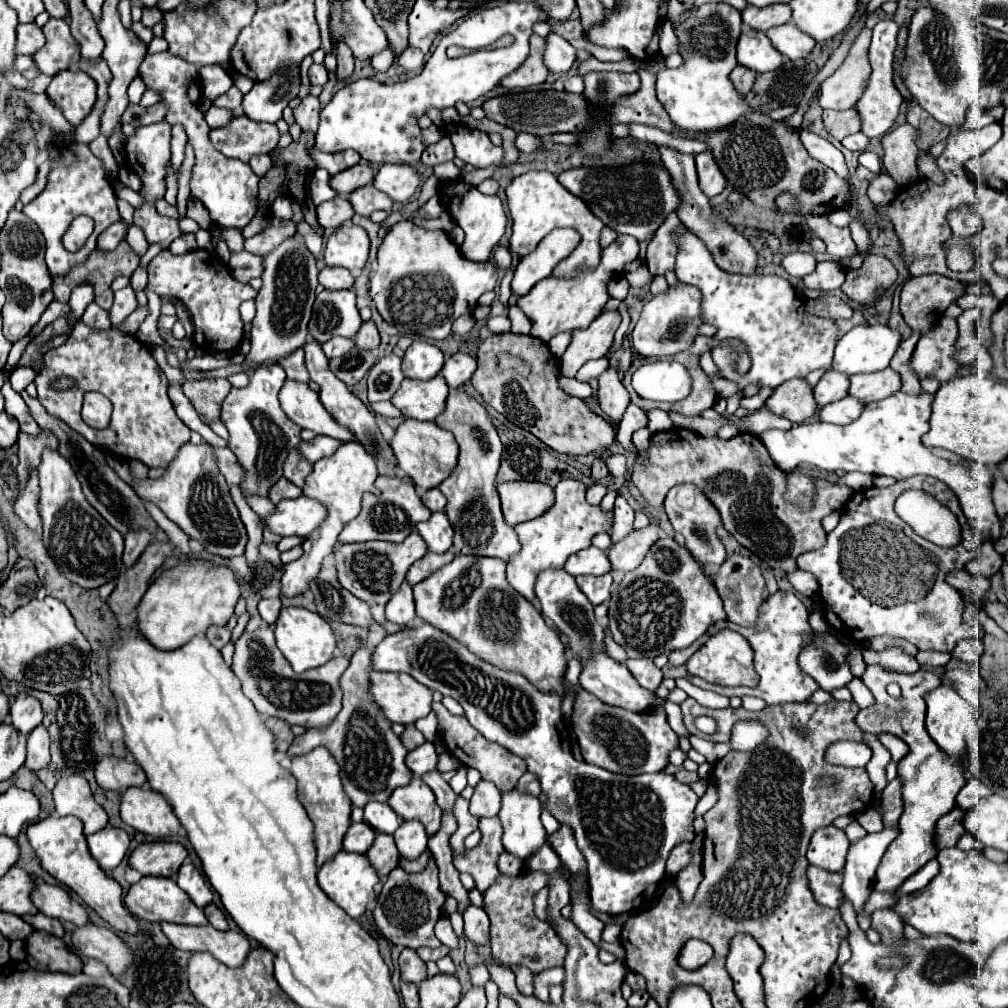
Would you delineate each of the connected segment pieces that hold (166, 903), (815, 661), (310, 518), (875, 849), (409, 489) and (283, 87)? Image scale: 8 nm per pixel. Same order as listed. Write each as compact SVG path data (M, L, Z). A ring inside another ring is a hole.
M143 876L125 896L127 910L147 922L175 922L175 924L191 924L191 926L205 926L207 918L201 908L197 908L191 898L177 886L177 882L161 876Z
M815 634L815 642L801 652L799 664L805 672L809 672L817 680L817 684L823 690L831 692L835 688L847 686L853 680L847 662L847 656L853 650L853 646L855 646L853 640L843 644L831 634L827 636Z
M305 496L293 500L281 500L275 512L261 518L263 526L279 536L305 536L321 526L325 520L325 508Z
M885 828L875 834L865 834L863 838L851 842L847 852L847 862L843 868L843 894L853 902L859 912L873 890L875 870L887 850L887 846L897 838L899 828Z
M377 478L375 486L381 490L379 496L367 492L363 496L363 506L359 516L349 522L339 534L339 542L365 542L365 540L389 540L403 542L413 530L415 524L429 518L431 510L423 506L419 496L415 494L413 482L403 482L401 478Z
M285 64L285 70L271 74L265 82L255 82L243 96L243 110L257 122L277 122L283 108L299 94L299 86L299 66Z

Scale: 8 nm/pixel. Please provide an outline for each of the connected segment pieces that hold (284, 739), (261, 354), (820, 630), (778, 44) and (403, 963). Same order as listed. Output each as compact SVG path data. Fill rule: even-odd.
M267 718L265 720L265 724L275 732L275 736L277 736L277 750L281 752L281 754L285 754L287 752L287 748L291 746L291 742L293 742L293 732L291 732L291 726L285 722L285 720L279 720L279 718Z
M287 238L273 252L263 256L263 288L255 298L257 316L251 328L251 352L247 354L245 362L275 364L305 344L307 322L315 302L317 274L317 260L307 250L303 240Z
M815 611L809 616L809 624L813 631L818 634L823 634L827 631L828 624L822 613Z
M791 22L785 26L775 26L773 30L767 32L767 36L773 42L773 46L789 60L805 58L815 48L813 38L809 38L809 34L797 30L797 26L793 26Z
M405 948L401 952L401 956L399 956L399 968L401 968L401 980L403 982L421 984L427 978L427 966L425 966L425 962L411 948Z

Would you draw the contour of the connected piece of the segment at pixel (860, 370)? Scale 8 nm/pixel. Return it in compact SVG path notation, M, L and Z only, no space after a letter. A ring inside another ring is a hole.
M877 324L877 326L855 326L851 332L847 332L843 338L839 338L835 346L835 356L833 356L833 370L841 374L869 374L869 372L879 372L889 366L889 360L893 358L895 350L899 348L901 336L897 330Z

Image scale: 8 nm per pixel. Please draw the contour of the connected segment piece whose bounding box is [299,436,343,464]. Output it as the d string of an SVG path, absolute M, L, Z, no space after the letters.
M315 436L313 440L309 442L301 442L301 452L303 456L313 464L321 458L327 458L331 456L343 442L341 440L335 440L335 438L329 438L329 436Z

